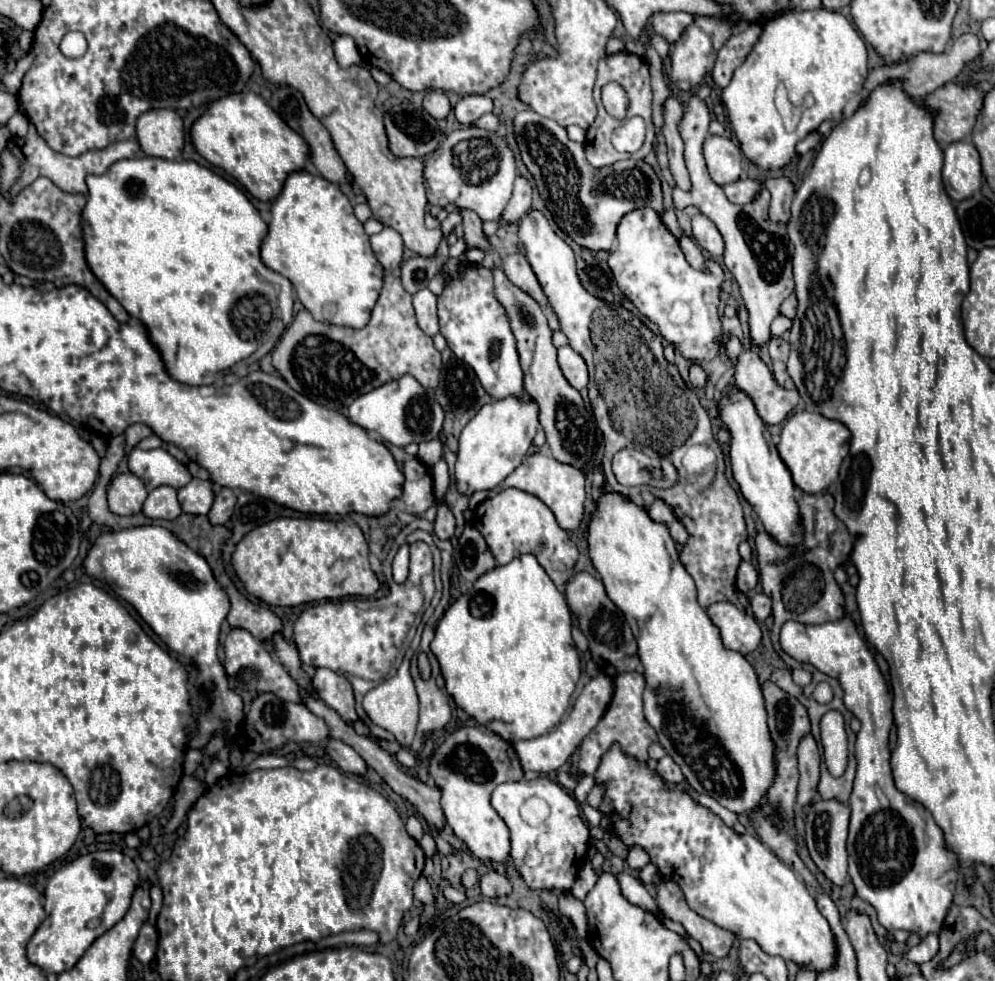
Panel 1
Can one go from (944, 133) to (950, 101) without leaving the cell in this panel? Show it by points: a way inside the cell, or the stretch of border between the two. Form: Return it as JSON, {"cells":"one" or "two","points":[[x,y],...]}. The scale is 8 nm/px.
{"cells":"one","points":[[950,117]]}

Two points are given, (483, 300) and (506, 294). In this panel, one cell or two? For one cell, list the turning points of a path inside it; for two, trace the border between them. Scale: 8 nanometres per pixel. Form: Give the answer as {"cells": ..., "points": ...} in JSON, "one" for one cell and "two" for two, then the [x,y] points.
{"cells":"two","points":[[492,270],[494,276],[494,297],[497,299],[498,305],[501,305],[502,309],[505,310],[506,319],[509,321],[517,348]]}

